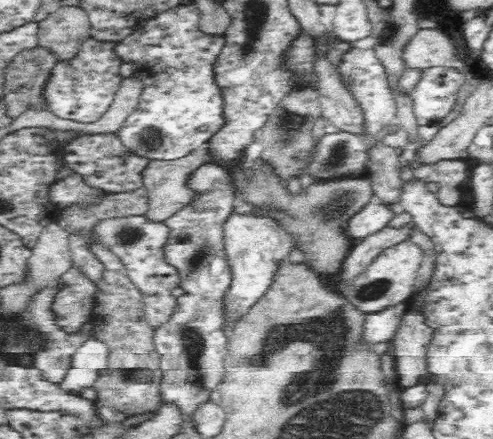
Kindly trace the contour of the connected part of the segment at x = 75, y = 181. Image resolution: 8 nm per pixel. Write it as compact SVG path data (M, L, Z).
M74 174L52 184L51 194L53 203L61 209L78 201L94 201L98 195L104 193L98 189L92 189L78 174Z

